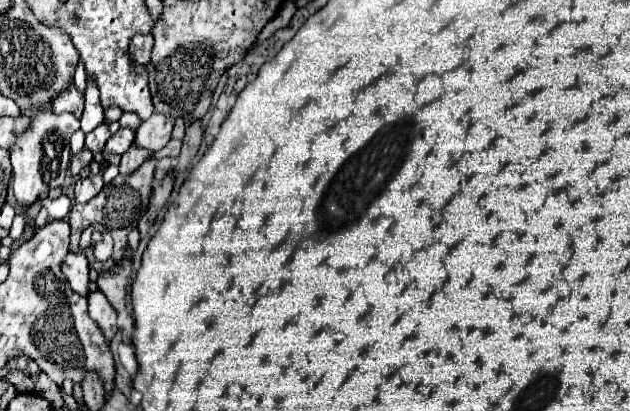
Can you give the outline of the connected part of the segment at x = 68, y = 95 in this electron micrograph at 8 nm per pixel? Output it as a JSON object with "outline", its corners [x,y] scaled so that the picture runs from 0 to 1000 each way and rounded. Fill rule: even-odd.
{"outline":[[[113,204],[103,224],[97,224],[87,243],[84,243],[84,273],[113,273],[116,282],[129,287],[132,277],[132,229],[119,214],[119,204]]]}

